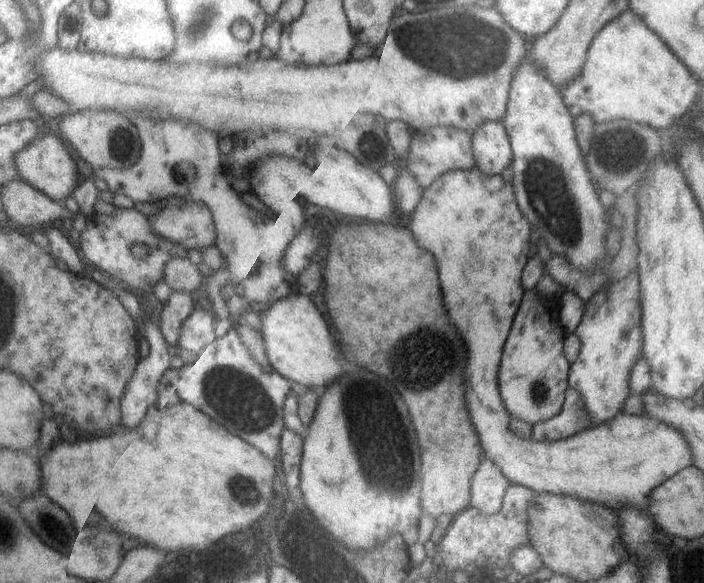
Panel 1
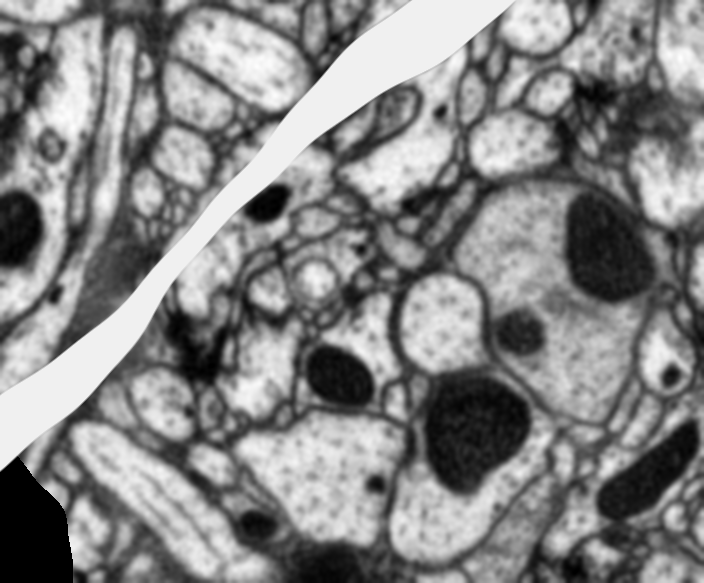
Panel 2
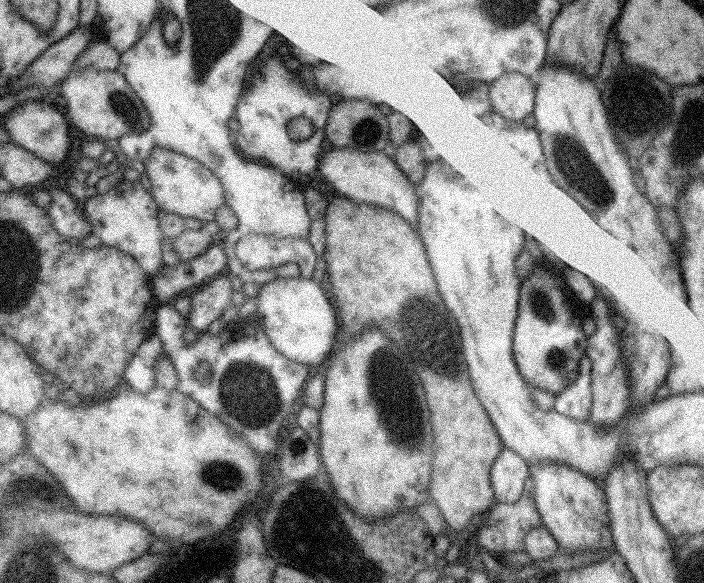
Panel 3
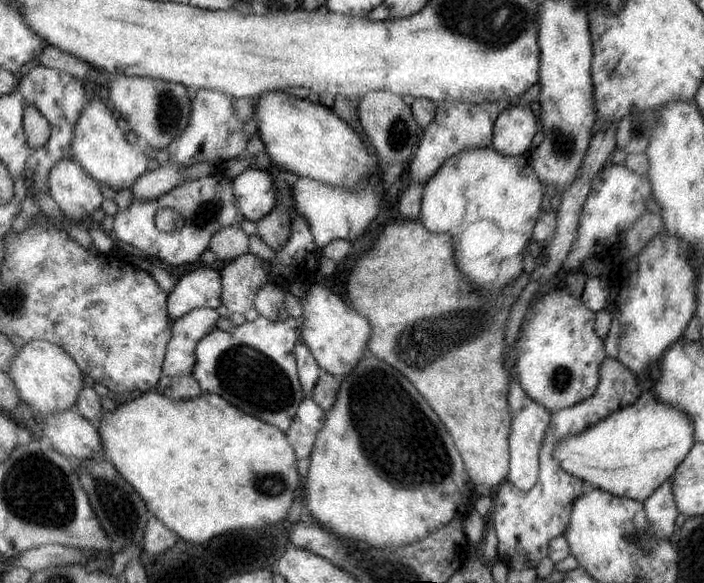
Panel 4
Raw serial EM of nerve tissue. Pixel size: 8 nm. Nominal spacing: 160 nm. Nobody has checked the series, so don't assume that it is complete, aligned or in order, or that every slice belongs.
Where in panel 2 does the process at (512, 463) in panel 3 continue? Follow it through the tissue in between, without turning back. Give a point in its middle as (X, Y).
(649, 412)

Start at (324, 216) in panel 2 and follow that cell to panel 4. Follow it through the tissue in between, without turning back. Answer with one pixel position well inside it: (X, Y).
(232, 243)

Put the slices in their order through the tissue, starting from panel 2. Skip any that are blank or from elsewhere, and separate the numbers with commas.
2, 4, 1, 3

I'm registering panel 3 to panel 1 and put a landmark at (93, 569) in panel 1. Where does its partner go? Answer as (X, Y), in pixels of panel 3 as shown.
(90, 571)

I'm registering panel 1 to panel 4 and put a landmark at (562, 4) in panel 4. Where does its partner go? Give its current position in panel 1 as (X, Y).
(527, 33)

